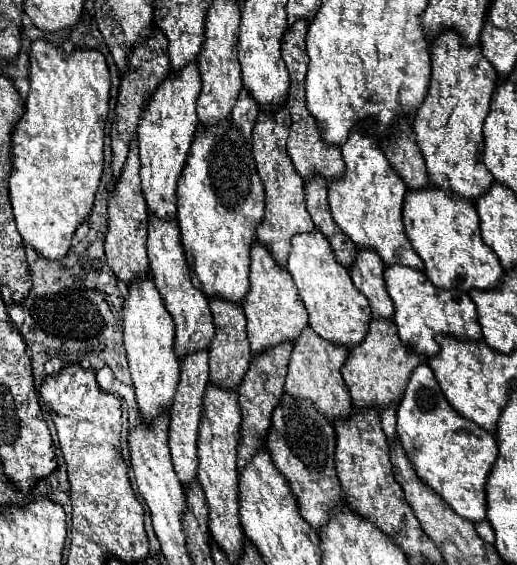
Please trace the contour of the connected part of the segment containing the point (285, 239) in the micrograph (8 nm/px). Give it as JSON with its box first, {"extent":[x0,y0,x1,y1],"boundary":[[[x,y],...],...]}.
{"extent":[253,107,315,269],"boundary":[[[281,107],[275,113],[261,111],[257,117],[257,123],[253,127],[253,157],[257,165],[257,173],[265,187],[265,221],[257,227],[257,241],[267,247],[267,251],[273,255],[275,263],[285,269],[287,267],[287,255],[291,249],[291,239],[301,233],[311,233],[315,229],[307,209],[305,209],[305,189],[303,179],[293,167],[293,161],[289,159],[285,151],[287,135],[291,127],[291,117],[287,107]]]}

